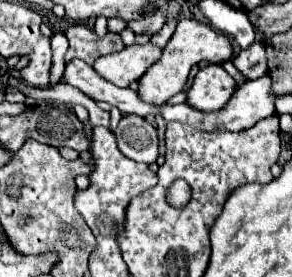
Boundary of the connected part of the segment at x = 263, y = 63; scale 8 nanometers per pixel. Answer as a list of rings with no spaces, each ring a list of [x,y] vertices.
[[[253,43],[249,49],[243,49],[235,59],[233,65],[245,79],[259,79],[267,73],[267,57],[265,47],[261,43]]]

